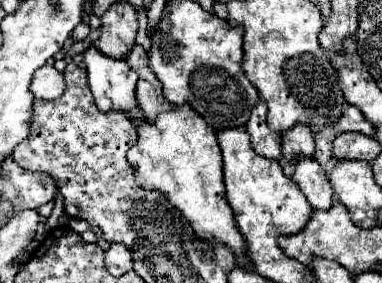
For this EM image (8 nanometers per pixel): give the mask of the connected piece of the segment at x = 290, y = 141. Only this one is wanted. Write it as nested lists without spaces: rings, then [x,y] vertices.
[[[293,126],[283,132],[283,160],[279,160],[287,178],[291,178],[295,170],[297,158],[311,158],[315,154],[315,142],[311,130],[307,126]]]

